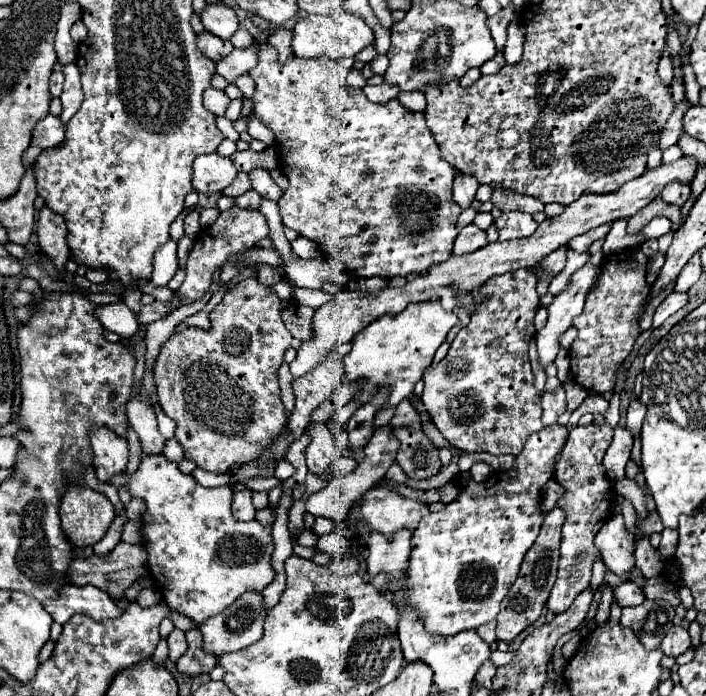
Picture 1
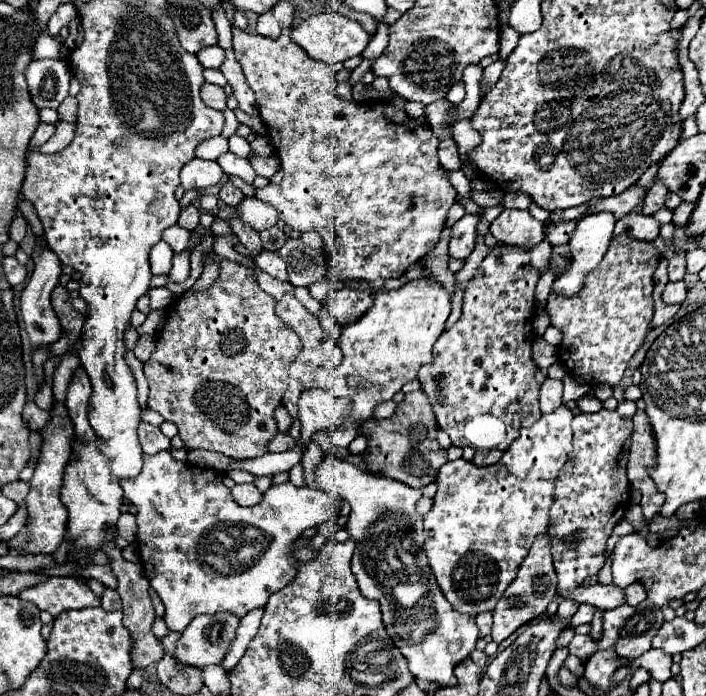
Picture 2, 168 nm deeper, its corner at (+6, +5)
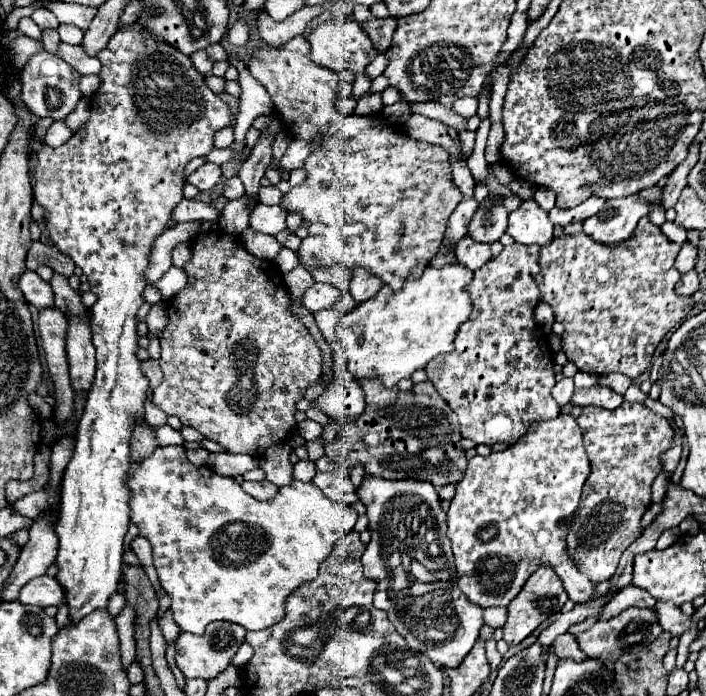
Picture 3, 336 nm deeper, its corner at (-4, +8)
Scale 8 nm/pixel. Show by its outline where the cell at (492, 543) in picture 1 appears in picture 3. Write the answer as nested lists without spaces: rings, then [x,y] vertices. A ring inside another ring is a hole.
[[[572,414],[538,422],[504,452],[474,456],[446,512],[458,588],[480,608],[508,606],[528,576],[542,564],[554,566],[572,602],[594,596],[594,584],[582,576],[566,554],[566,534],[580,492],[590,474],[582,430]]]

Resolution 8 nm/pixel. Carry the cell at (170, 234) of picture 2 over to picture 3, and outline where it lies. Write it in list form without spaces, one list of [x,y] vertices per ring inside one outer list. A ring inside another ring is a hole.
[[[182,242],[182,244],[178,244],[178,246],[174,248],[174,252],[172,252],[172,262],[174,262],[174,266],[182,268],[188,260],[190,260],[190,244],[188,244],[188,242]]]

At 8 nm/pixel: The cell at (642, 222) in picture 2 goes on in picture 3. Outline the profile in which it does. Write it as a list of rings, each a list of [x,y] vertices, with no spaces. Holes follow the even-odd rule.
[[[664,222],[662,226],[660,226],[660,230],[662,230],[662,234],[668,238],[668,240],[672,240],[672,242],[676,242],[676,244],[682,244],[684,240],[686,240],[686,230],[680,226],[680,224],[676,224],[676,222]]]

